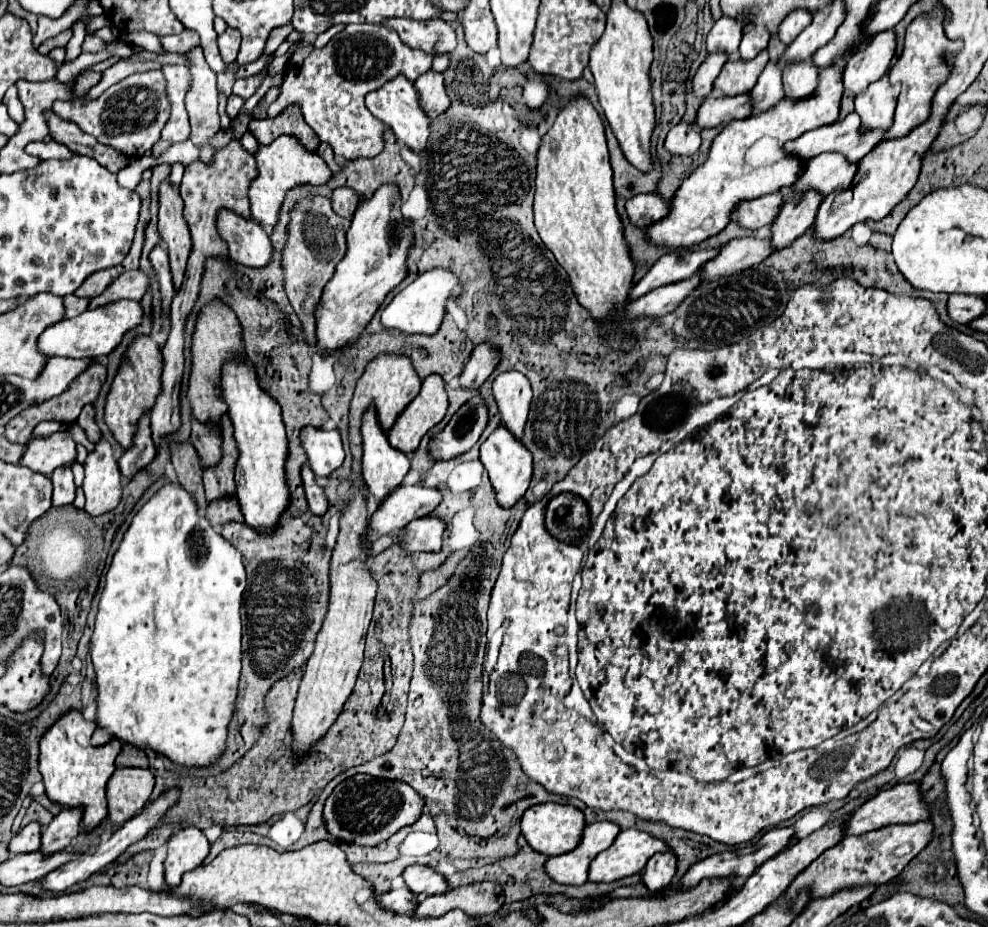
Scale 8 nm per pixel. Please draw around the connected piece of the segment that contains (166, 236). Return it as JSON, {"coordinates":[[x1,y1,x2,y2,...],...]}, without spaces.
{"coordinates":[[169,180,161,184,159,192,159,236,169,248,173,286,179,290,193,242,183,218,183,200]]}

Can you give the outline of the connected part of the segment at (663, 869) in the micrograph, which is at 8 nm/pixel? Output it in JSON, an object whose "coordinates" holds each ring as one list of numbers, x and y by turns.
{"coordinates":[[665,852,665,854,655,854,653,858,649,858,641,882,649,892,659,892,663,888,667,888,673,880,675,874,675,862,673,862,673,852]]}

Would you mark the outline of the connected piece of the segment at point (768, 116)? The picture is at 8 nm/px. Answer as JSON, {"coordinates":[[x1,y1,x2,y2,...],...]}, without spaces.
{"coordinates":[[837,58,833,64,819,68,819,82,809,98,783,98,777,102,777,106,765,110,765,114,753,114,747,120,729,122,713,140,707,160,697,166,677,190,675,198,671,200,669,216,649,228,653,242,669,248,689,248,719,234,729,224,733,210,741,202,793,186,803,174,805,160,787,154,785,144,839,118,845,64,847,58]]}

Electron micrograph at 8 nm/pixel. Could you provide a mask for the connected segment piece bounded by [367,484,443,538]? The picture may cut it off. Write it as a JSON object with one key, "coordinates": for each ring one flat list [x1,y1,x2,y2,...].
{"coordinates":[[423,484,399,486,397,490,393,490,393,494,389,494,387,502,383,502,371,516,367,538,371,538,375,532,403,532,411,520,429,516,441,504,441,500,443,496,437,488,429,488]]}

